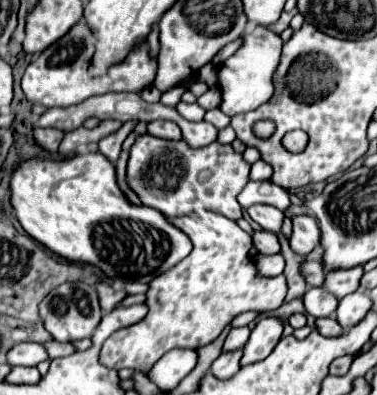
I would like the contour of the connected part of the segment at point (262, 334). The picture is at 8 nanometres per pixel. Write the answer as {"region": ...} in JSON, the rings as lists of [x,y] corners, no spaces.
{"region":[[[273,317],[261,319],[257,327],[251,331],[251,337],[243,347],[241,365],[245,367],[265,359],[281,339],[281,333],[283,333],[283,323],[279,319],[273,319]]]}

